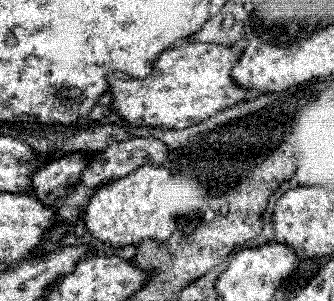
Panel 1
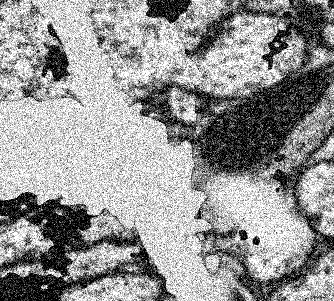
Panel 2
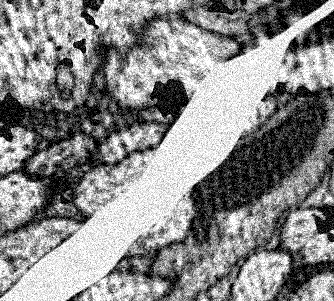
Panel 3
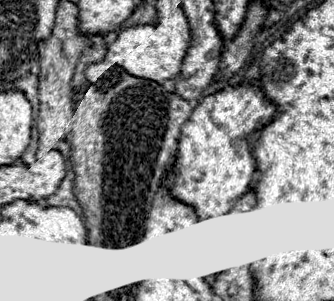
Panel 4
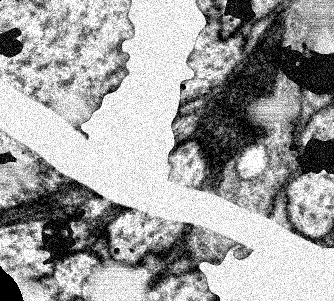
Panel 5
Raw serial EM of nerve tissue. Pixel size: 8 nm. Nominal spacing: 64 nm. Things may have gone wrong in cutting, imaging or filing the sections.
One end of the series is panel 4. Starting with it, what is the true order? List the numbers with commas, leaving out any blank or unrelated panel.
4, 1, 3, 5, 2

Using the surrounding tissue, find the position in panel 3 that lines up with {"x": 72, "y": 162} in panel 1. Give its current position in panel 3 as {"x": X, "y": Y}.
{"x": 66, "y": 150}

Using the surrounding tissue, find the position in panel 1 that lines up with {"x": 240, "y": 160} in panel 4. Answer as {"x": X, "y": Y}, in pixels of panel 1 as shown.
{"x": 161, "y": 69}

